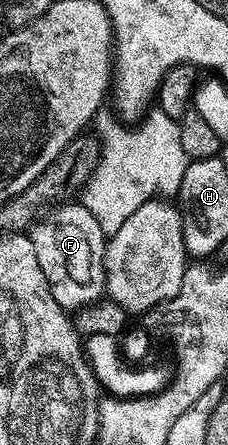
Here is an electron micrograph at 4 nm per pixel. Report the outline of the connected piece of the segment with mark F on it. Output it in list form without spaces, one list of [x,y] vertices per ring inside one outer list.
[[[66,203],[49,210],[27,236],[35,247],[35,255],[39,259],[39,267],[43,267],[43,275],[47,275],[47,283],[51,295],[55,295],[55,303],[66,311],[84,311],[97,304],[106,296],[105,291],[105,247],[107,235],[103,227],[99,227],[99,219],[87,211],[80,203]]]

